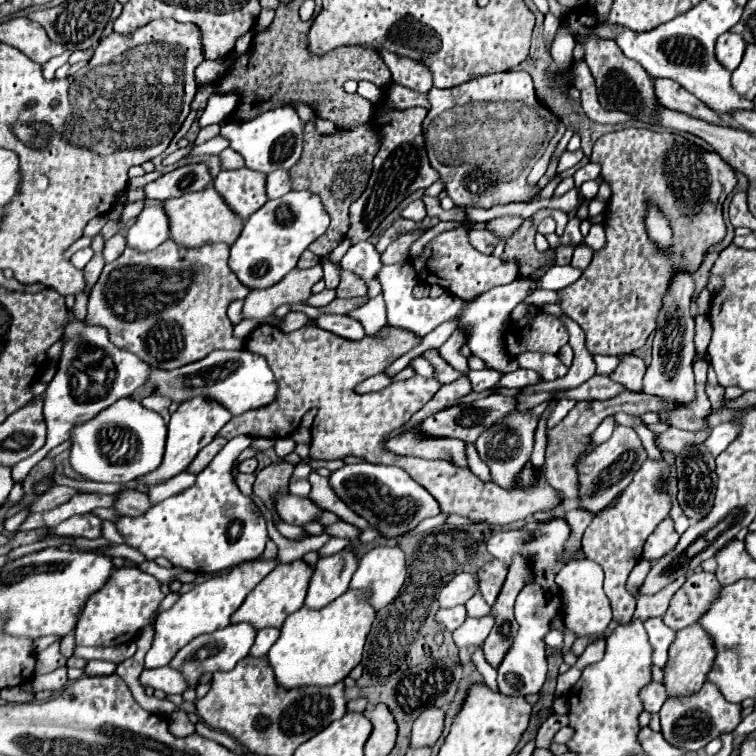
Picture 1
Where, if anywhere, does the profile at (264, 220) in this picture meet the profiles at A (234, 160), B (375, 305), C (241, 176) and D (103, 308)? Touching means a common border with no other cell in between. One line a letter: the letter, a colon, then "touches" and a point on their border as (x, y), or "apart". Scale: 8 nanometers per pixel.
A: apart
B: apart
C: touches (257, 209)
D: touches (235, 273)

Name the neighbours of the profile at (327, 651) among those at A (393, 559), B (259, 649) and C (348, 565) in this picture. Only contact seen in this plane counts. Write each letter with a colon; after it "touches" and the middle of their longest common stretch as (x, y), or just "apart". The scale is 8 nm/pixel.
A: touches (364, 598)
B: touches (274, 642)
C: touches (327, 603)

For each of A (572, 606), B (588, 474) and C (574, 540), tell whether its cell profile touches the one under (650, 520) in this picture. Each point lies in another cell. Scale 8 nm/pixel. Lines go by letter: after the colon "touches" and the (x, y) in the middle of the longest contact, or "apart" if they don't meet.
A: touches (602, 584)
B: touches (633, 476)
C: touches (585, 530)

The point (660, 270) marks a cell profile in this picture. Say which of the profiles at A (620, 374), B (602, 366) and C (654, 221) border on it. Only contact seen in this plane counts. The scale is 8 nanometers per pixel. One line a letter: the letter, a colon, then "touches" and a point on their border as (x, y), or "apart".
A: touches (625, 352)
B: touches (605, 354)
C: touches (668, 223)

